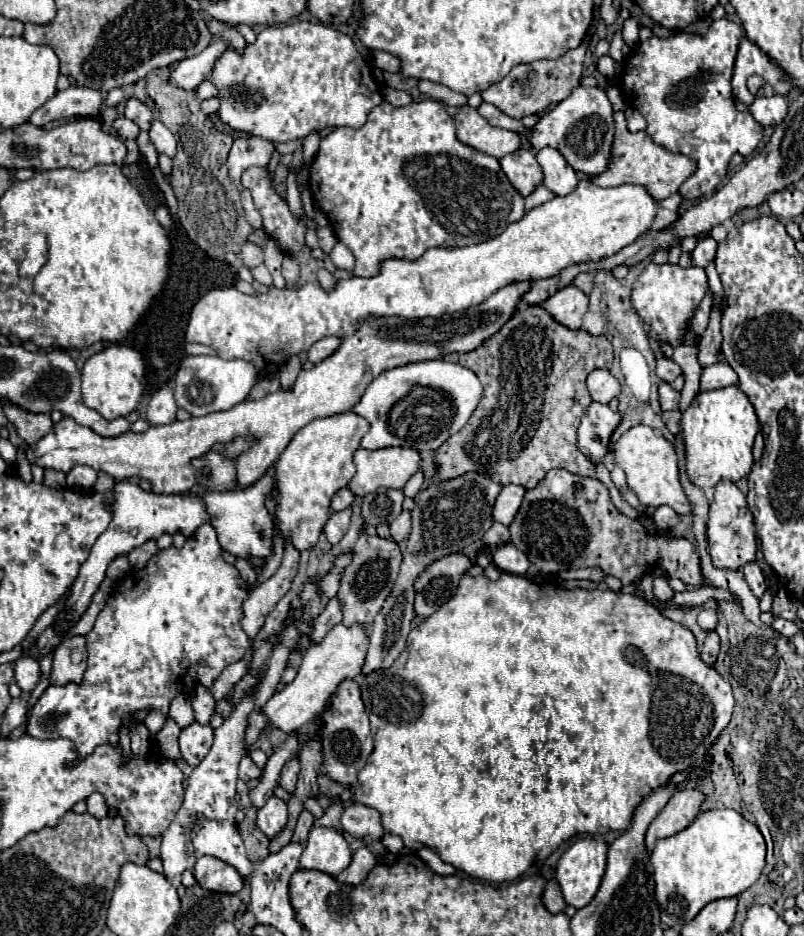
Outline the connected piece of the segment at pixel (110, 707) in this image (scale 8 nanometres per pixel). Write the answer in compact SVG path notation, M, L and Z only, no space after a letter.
M209 522L201 524L193 536L185 540L183 548L169 546L157 550L145 568L131 570L121 580L105 608L99 612L93 630L87 634L91 658L83 680L79 684L69 682L65 686L49 686L33 706L25 734L33 738L67 738L75 746L77 760L93 754L101 744L119 746L123 716L131 716L139 710L161 710L167 716L169 704L179 692L191 692L197 684L209 690L225 666L245 658L251 640L241 628L241 604L247 596L249 590L245 580L235 566L223 560L215 528Z

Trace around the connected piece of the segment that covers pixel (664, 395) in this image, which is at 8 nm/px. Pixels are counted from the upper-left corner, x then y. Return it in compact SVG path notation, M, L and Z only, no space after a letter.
M661 382L659 384L659 402L661 402L661 410L675 410L679 406L679 392L671 388L671 384Z

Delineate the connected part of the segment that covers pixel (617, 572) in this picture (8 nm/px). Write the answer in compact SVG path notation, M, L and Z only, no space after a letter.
M549 470L545 478L533 488L525 492L523 504L519 512L515 514L515 520L509 526L511 530L511 542L527 554L529 562L539 572L561 572L561 570L577 570L587 566L597 566L609 576L617 576L623 586L629 586L631 582L637 582L645 572L647 564L667 564L667 574L671 578L679 578L685 584L697 586L703 584L701 568L699 568L699 556L695 546L685 538L665 538L663 534L657 534L643 526L639 520L631 520L625 514L621 514L611 498L609 490L595 478L585 478L567 470Z

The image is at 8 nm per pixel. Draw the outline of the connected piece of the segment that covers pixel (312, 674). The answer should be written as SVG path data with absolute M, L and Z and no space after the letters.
M343 622L335 624L321 642L311 644L311 648L307 648L303 662L297 670L297 678L281 692L273 694L273 698L263 706L263 712L267 714L271 724L275 728L281 728L283 732L295 732L309 724L325 708L325 702L335 694L337 686L343 680L355 678L361 672L367 648L369 636L363 624L355 624L351 628L347 628Z

